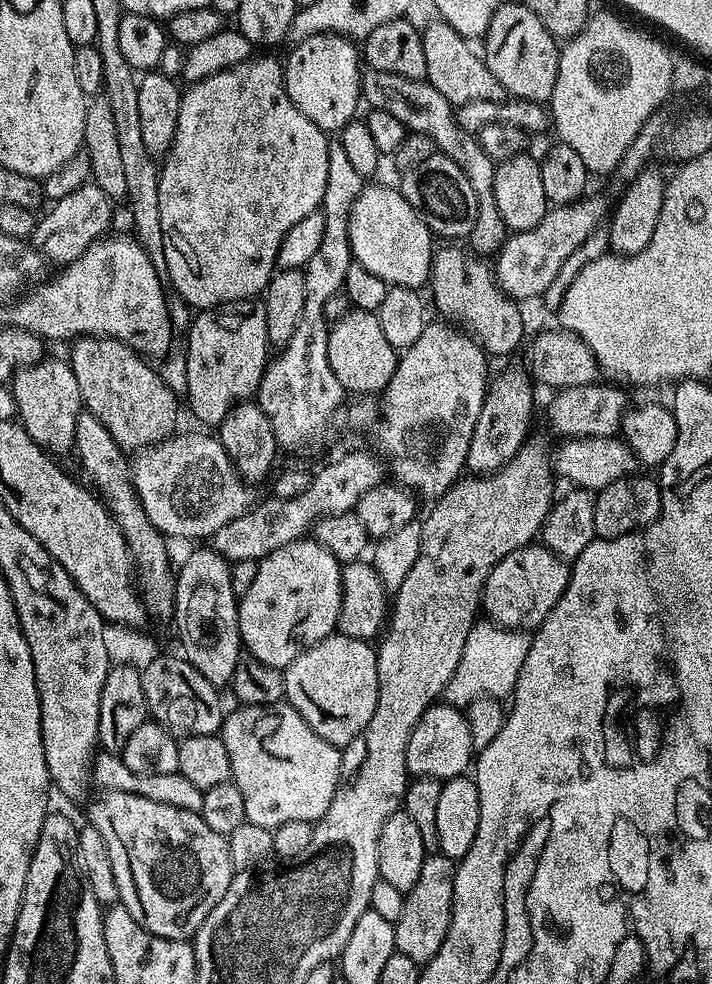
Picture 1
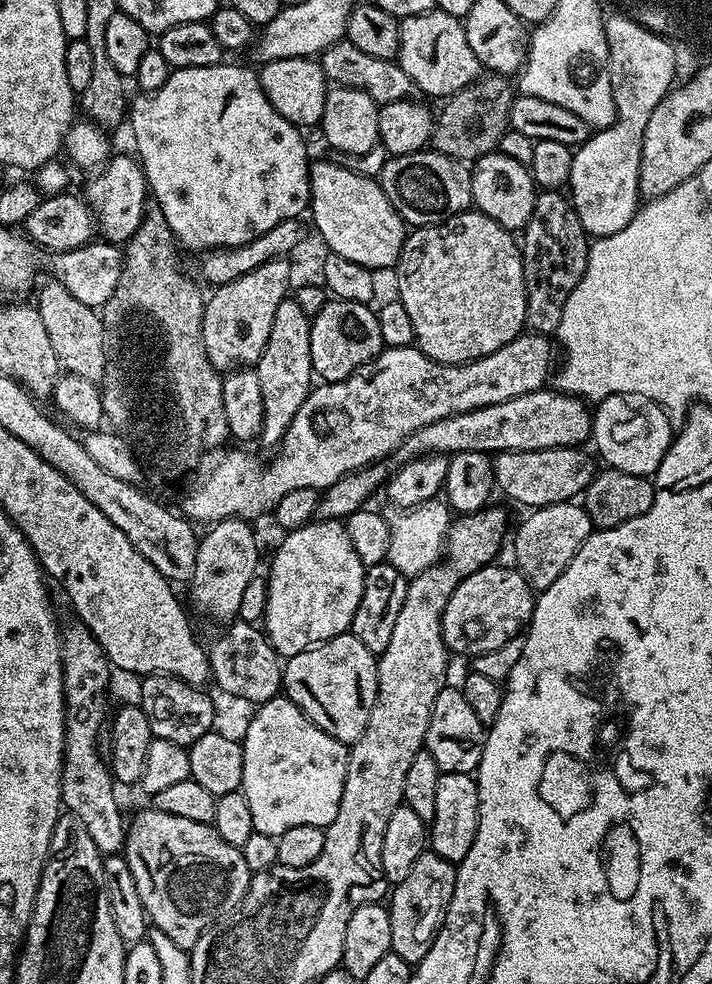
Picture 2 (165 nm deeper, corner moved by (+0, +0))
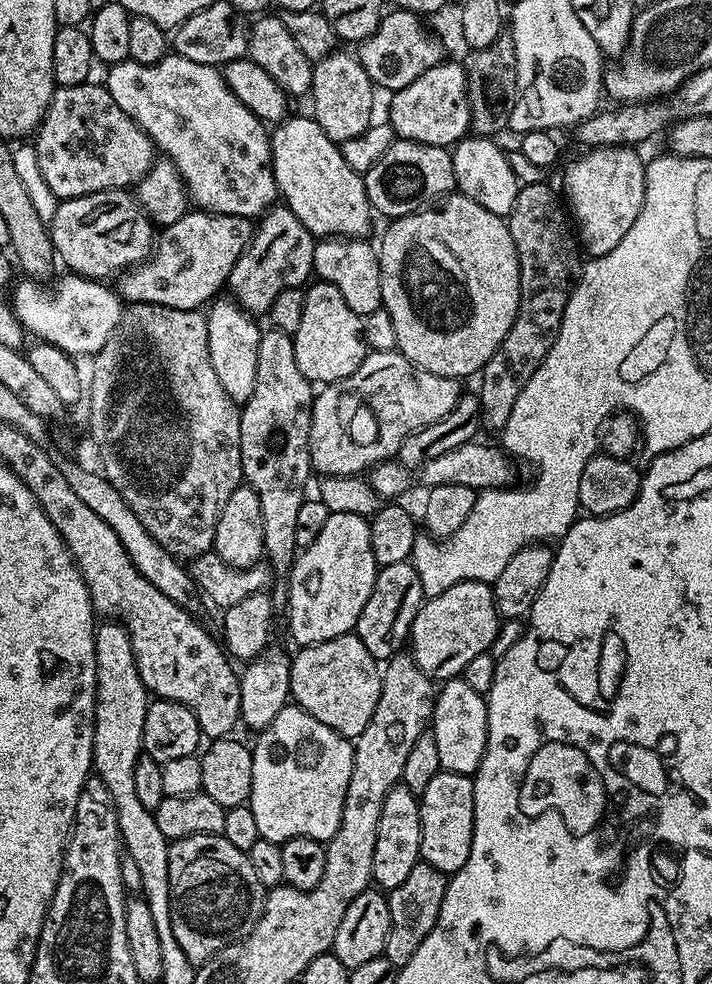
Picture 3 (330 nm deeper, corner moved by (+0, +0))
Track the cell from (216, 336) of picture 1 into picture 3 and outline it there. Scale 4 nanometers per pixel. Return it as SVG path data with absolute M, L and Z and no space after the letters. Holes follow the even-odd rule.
M276 206L264 213L255 225L252 240L246 246L242 258L230 270L226 285L231 299L249 314L266 314L274 304L274 298L287 288L298 288L309 283L313 275L312 263L317 241L310 230L287 206Z

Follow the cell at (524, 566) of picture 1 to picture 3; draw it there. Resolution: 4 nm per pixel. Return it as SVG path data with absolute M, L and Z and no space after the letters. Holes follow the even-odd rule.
M463 580L421 604L410 633L411 658L433 681L459 677L467 664L491 649L488 647L495 642L500 624L502 617L494 602L492 585Z

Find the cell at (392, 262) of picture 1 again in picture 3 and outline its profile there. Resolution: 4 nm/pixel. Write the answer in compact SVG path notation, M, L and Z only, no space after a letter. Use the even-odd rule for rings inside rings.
M289 115L271 129L272 169L275 172L276 190L283 203L310 230L316 238L364 238L372 228L374 209L364 189L364 178L342 158L340 145L328 137L311 115Z

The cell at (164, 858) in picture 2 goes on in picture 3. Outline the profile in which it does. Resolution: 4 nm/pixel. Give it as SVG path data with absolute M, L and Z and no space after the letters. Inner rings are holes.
M194 834L190 838L173 840L168 845L170 850L170 922L174 930L174 938L178 938L178 946L186 950L186 958L199 966L204 961L222 951L228 944L243 940L254 930L258 918L264 912L266 889L258 882L258 874L254 874L254 866L250 866L247 852L230 846L223 834Z

